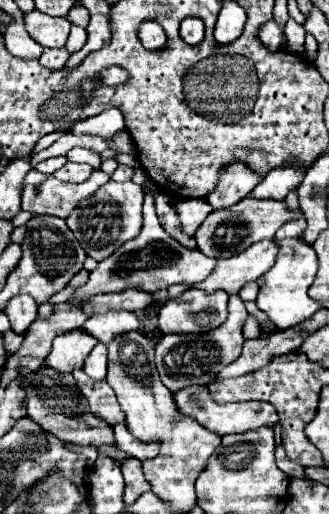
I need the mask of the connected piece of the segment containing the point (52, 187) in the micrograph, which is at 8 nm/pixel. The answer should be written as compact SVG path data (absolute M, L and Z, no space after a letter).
M96 169L90 179L78 185L62 183L56 177L50 177L40 185L26 185L22 193L22 209L34 215L54 215L66 219L84 197L94 195L108 179L110 175Z

